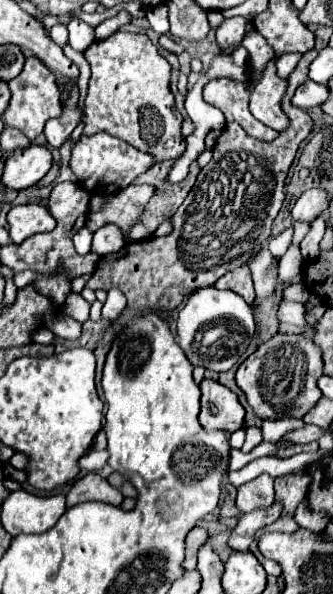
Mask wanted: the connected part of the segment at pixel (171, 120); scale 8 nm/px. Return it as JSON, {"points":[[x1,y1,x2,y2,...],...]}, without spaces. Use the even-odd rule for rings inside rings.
{"points":[[117,31,103,41,95,41,85,51,85,59,91,65,91,79,83,107,83,135,105,131,153,155,153,163,177,159,185,151,185,139,181,137,183,117,169,89,171,65,159,55,149,37]]}

